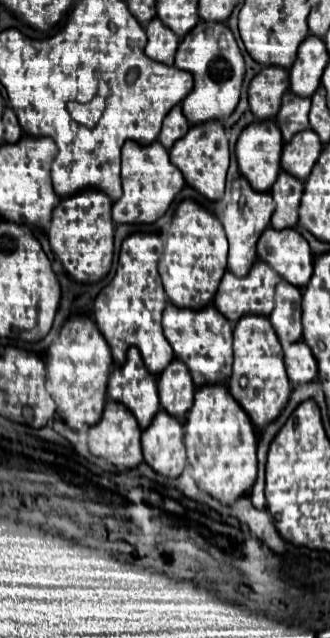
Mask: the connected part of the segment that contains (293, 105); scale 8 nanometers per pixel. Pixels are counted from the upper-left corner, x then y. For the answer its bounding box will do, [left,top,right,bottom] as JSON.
[277,92,311,142]

